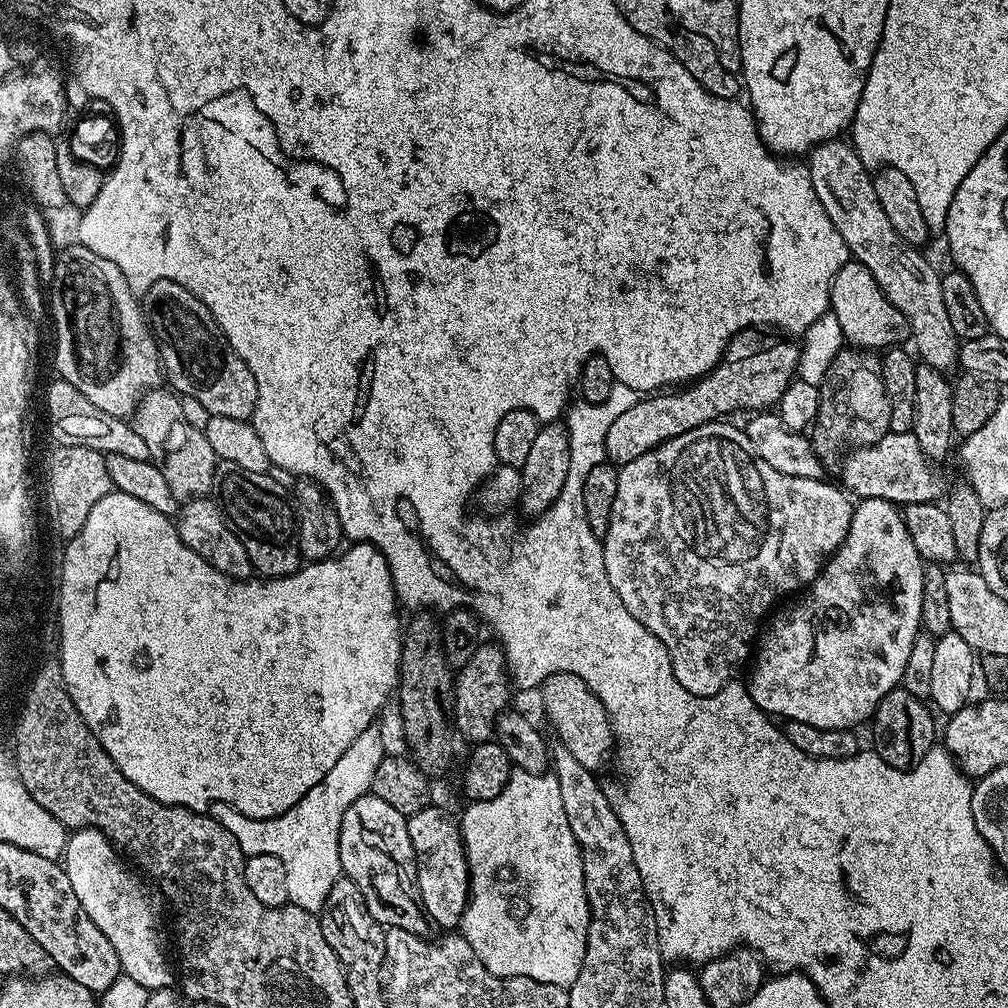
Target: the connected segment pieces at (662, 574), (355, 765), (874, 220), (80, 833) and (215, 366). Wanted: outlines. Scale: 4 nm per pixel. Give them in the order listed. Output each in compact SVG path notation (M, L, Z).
M732 422L703 424L686 434L678 434L676 438L662 442L657 448L651 448L640 458L634 458L634 462L619 465L618 494L614 494L614 510L610 514L610 526L602 538L606 574L610 578L610 586L614 586L626 610L630 610L630 614L634 614L634 618L638 618L638 622L642 622L642 626L646 626L646 630L654 633L662 642L662 646L666 646L672 663L672 673L676 675L678 682L682 682L682 686L686 686L686 690L690 690L690 694L695 696L713 696L715 692L723 690L735 677L732 675L739 670L740 663L744 659L747 661L753 651L754 641L762 628L760 619L764 615L767 617L773 611L772 603L779 596L791 597L807 589L808 585L816 579L824 565L828 563L828 557L846 538L854 507L849 493L843 487L835 488L834 485L827 484L827 479L811 480L777 472L755 452L745 429L740 426L735 428L728 423Z
M373 726L358 734L350 742L350 750L334 762L334 770L314 786L293 808L281 816L269 820L251 820L246 814L234 810L228 804L213 804L210 812L218 823L226 826L238 842L245 857L258 854L274 854L282 858L286 866L286 890L288 899L302 910L319 913L330 894L330 886L341 879L340 866L340 827L346 810L358 798L369 795L374 782L374 770L386 755L384 740L380 737L379 727Z
M837 138L828 140L824 144L817 144L806 156L806 175L814 186L814 194L818 194L818 202L822 202L822 210L834 222L834 230L842 234L842 242L848 248L849 257L853 261L861 263L874 276L874 281L884 293L886 299L908 320L911 328L911 343L916 343L914 352L923 363L929 364L934 370L948 374L951 368L958 364L961 341L954 334L954 326L950 326L950 317L946 314L946 306L942 299L941 273L923 256L919 247L905 242L890 226L890 218L886 218L882 206L878 202L878 194L874 194L872 185L873 173L862 162L859 152L852 147L851 143Z
M97 828L75 829L67 837L62 867L70 878L70 886L74 886L74 894L78 894L78 902L82 902L82 910L90 914L90 922L110 938L110 946L114 946L114 954L118 954L121 973L149 990L172 988L174 968L168 965L168 956L164 953L160 920L156 917L152 896L140 885L141 877L125 863L112 841Z
M156 280L142 293L142 311L156 339L162 376L171 391L196 398L211 415L251 421L258 402L258 382L222 334L208 307L178 282Z

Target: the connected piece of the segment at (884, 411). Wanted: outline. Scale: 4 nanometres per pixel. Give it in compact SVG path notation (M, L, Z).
M845 346L830 362L826 378L818 385L820 401L810 428L810 439L818 459L825 466L839 465L849 449L865 448L890 431L890 398L884 389L879 355Z

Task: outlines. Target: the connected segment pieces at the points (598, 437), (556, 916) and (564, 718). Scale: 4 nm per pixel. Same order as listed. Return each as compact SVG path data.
M616 382L605 402L586 403L579 399L567 409L567 412L569 412L567 416L564 416L564 423L568 432L568 442L570 442L570 463L568 475L557 500L580 500L580 520L586 520L586 510L583 509L582 485L586 482L586 476L590 474L594 466L605 463L607 459L605 438L607 431L610 430L610 424L623 411L630 410L634 403L641 398L641 393L638 393L633 387Z
M513 770L509 774L508 784L492 801L478 801L467 805L464 817L459 817L460 832L464 838L464 853L468 855L468 874L470 877L470 891L468 894L468 909L460 919L459 931L464 940L470 942L470 950L478 954L482 966L490 970L490 974L501 978L521 976L534 978L534 982L546 982L565 990L572 987L574 978L578 978L578 970L582 970L582 958L586 958L586 938L590 926L590 910L584 889L584 871L580 846L576 843L574 834L570 830L570 822L564 813L562 794L558 790L555 775L539 772L521 772Z
M555 672L543 677L539 681L539 688L540 704L556 731L555 739L564 744L566 750L570 750L570 754L582 762L582 766L599 770L613 755L614 737L606 706L602 706L598 694L594 694L594 690L590 690L590 686L586 686L578 674L569 672Z

